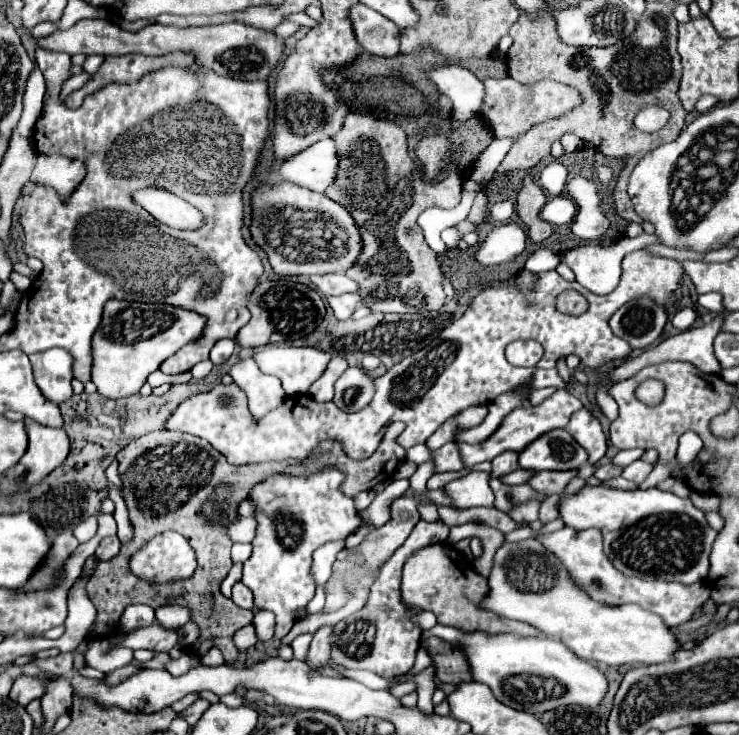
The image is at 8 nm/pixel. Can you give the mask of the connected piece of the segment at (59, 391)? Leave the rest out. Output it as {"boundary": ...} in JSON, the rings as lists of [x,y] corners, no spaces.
{"boundary":[[[48,349],[30,355],[34,369],[34,381],[54,403],[62,403],[72,397],[72,355],[64,349]]]}

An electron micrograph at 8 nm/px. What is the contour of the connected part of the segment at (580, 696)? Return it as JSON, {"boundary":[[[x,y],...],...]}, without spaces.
{"boundary":[[[434,625],[428,635],[440,637],[448,643],[460,645],[472,667],[474,681],[484,683],[492,689],[496,699],[518,711],[540,715],[544,711],[558,709],[562,705],[584,705],[598,707],[608,691],[606,675],[592,663],[576,657],[564,643],[538,635],[486,635],[486,633],[462,633],[454,627]]]}

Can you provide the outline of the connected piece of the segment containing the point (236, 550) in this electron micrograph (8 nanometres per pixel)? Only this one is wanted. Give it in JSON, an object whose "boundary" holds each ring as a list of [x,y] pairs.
{"boundary":[[[236,543],[236,545],[232,547],[232,559],[244,563],[244,561],[248,559],[250,551],[252,551],[252,545],[250,545],[250,543]]]}

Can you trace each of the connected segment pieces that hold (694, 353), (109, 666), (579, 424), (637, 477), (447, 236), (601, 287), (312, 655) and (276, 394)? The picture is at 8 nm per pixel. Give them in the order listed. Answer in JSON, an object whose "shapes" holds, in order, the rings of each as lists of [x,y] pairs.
{"shapes":[[[[716,315],[710,324],[705,324],[701,328],[691,328],[688,329],[688,331],[684,331],[684,333],[674,335],[674,337],[668,337],[668,339],[660,341],[658,345],[644,349],[640,355],[630,357],[630,359],[624,359],[620,367],[612,369],[612,371],[606,375],[606,379],[602,381],[602,385],[610,385],[610,383],[624,381],[624,379],[636,375],[636,371],[640,371],[642,367],[648,367],[648,365],[652,365],[652,363],[662,363],[662,361],[688,361],[688,363],[692,363],[694,367],[700,367],[700,371],[704,371],[704,373],[720,373],[720,363],[718,363],[716,357],[714,357],[713,342],[722,326],[723,320],[723,315]]],[[[108,639],[94,641],[86,651],[86,665],[94,667],[102,673],[114,671],[118,667],[126,667],[132,661],[134,661],[134,651],[132,649],[112,645]]],[[[584,407],[576,411],[564,427],[590,455],[590,463],[596,463],[606,455],[606,435],[600,421]]],[[[638,459],[638,461],[634,461],[632,465],[628,465],[628,467],[622,471],[622,477],[628,479],[628,481],[634,481],[636,485],[640,485],[640,483],[648,477],[650,471],[652,471],[652,465],[646,463],[646,461],[642,461],[642,459]]],[[[453,226],[443,231],[441,238],[444,239],[444,243],[446,243],[450,249],[456,249],[458,243],[460,243],[460,239],[462,239],[462,235],[460,235],[460,231]]],[[[640,235],[636,239],[624,237],[616,247],[604,249],[596,243],[576,247],[566,253],[566,265],[576,273],[576,281],[596,295],[610,293],[620,281],[620,261],[634,249],[658,243],[652,235]]],[[[322,627],[314,633],[308,655],[304,659],[304,663],[308,663],[312,671],[322,671],[330,661],[330,633],[332,633],[332,627]]],[[[240,359],[230,369],[228,375],[246,391],[248,395],[248,409],[254,419],[260,419],[274,407],[278,407],[286,393],[280,387],[280,379],[274,375],[266,375],[258,369],[254,359]]]]}

